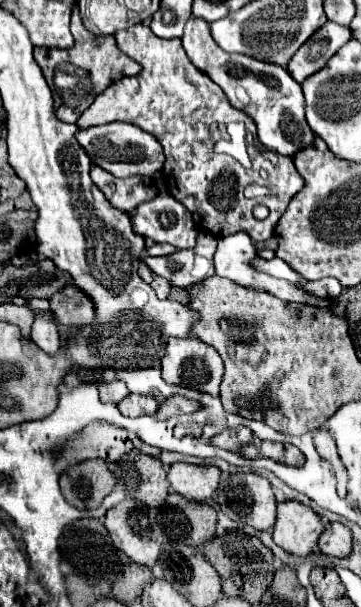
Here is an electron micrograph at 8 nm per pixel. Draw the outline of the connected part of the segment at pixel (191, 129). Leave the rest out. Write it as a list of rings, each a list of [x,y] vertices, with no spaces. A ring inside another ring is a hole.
[[[136,24],[128,30],[116,32],[116,42],[126,56],[142,66],[142,72],[108,86],[84,110],[76,124],[80,128],[88,128],[108,122],[130,122],[140,126],[142,130],[148,130],[164,146],[166,162],[162,168],[162,178],[168,192],[192,212],[194,222],[200,230],[210,232],[216,238],[244,230],[254,242],[268,240],[274,234],[276,222],[286,210],[292,196],[304,186],[304,180],[298,174],[292,158],[269,150],[258,152],[256,148],[250,148],[254,166],[246,169],[232,156],[214,152],[210,124],[216,122],[218,130],[224,130],[228,122],[234,122],[234,108],[230,106],[220,86],[216,86],[188,60],[180,38],[164,40],[154,36],[148,26]],[[260,204],[270,211],[262,222],[252,216],[252,208]],[[216,208],[222,220],[216,220]]]

